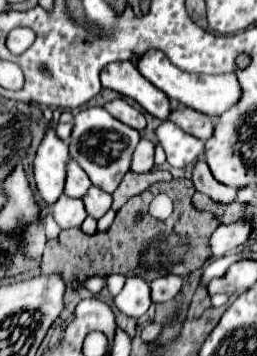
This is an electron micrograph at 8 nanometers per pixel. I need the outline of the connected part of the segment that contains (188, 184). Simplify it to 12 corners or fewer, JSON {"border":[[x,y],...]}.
{"border":[[190,179],[150,187],[138,195],[106,233],[62,231],[42,273],[186,277],[212,255],[216,215],[192,207]]}

